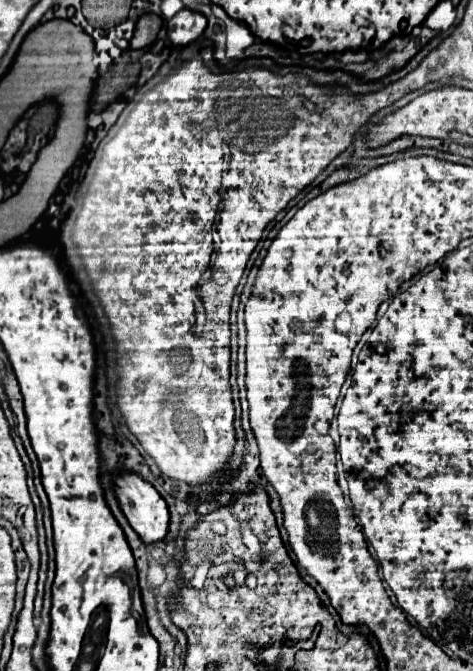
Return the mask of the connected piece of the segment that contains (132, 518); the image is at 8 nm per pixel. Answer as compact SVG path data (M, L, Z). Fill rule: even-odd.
M123 472L115 480L115 496L133 530L147 544L165 538L169 510L159 492L135 472Z

